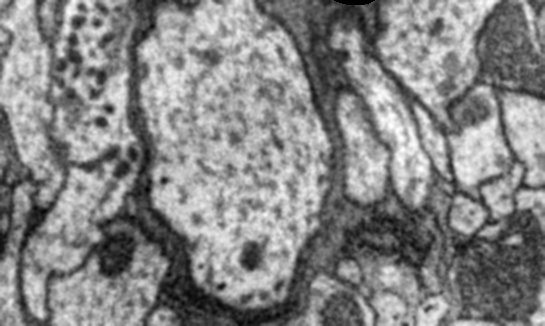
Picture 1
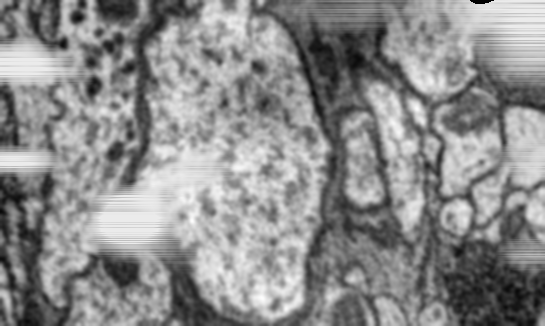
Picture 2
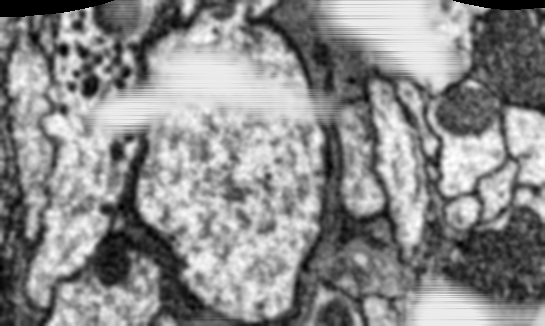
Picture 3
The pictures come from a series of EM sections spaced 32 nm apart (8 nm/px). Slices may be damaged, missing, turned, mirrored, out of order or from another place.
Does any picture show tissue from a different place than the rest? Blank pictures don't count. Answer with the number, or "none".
none

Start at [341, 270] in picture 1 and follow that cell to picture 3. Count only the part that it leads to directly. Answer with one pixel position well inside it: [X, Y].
[347, 281]

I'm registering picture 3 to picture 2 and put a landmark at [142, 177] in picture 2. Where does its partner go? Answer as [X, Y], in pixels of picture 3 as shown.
[146, 182]

